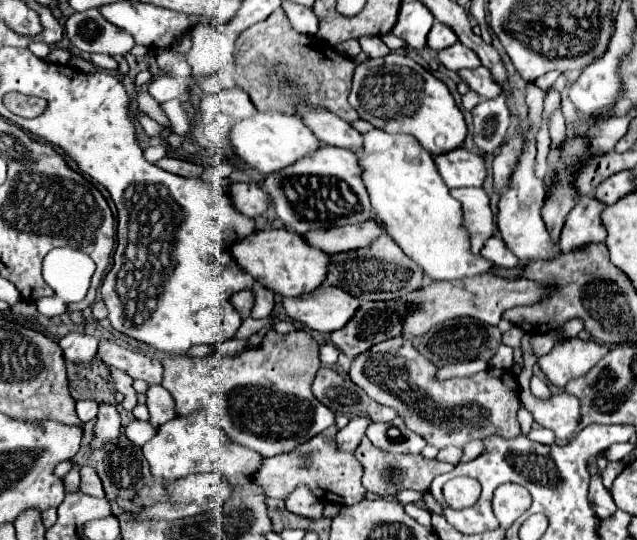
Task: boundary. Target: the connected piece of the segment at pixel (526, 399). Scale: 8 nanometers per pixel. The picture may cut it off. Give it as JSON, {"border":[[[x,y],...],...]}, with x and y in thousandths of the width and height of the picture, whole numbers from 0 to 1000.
{"border":[[[826,617],[818,630],[818,646],[823,663],[823,683],[813,696],[816,711],[816,741],[826,752],[826,759],[835,767],[838,781],[848,785],[851,793],[863,793],[873,811],[889,815],[907,789],[911,781],[911,748],[907,737],[895,733],[892,726],[867,730],[857,741],[838,737],[832,726],[829,704],[837,696],[837,678],[843,672],[845,663],[835,656],[832,641],[834,620]]]}

